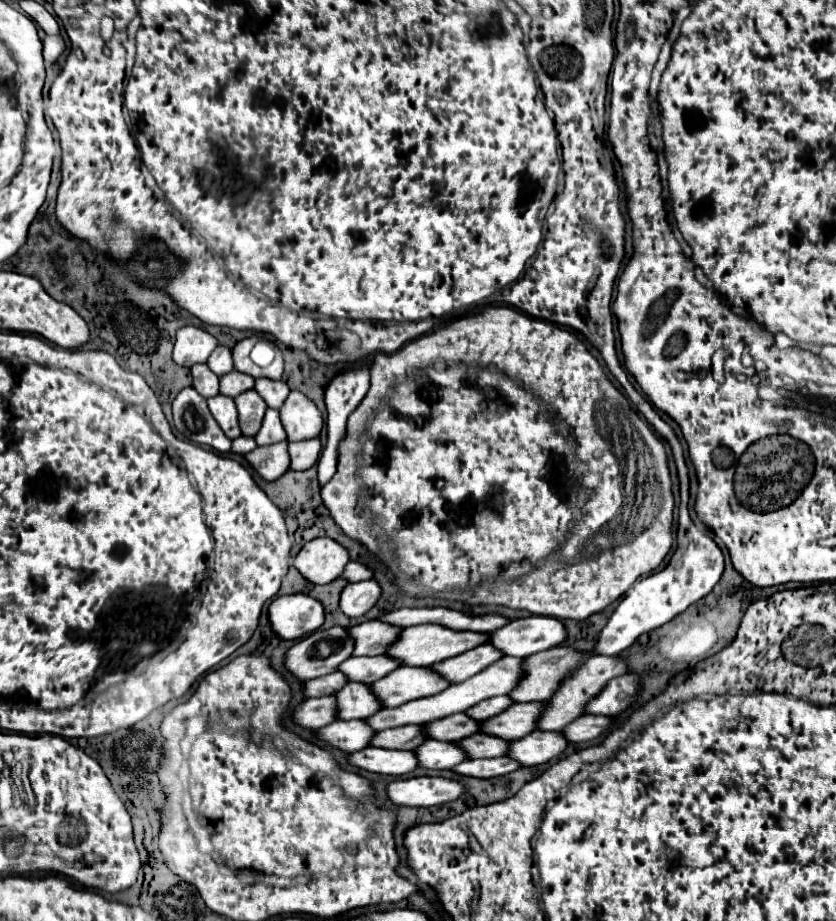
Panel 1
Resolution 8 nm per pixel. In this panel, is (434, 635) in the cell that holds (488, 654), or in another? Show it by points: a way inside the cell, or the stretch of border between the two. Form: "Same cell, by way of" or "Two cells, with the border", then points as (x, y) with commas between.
Two cells, with the border (429, 667), (434, 663), (441, 663), (443, 660), (461, 655), (463, 652), (468, 652), (471, 648), (480, 647), (481, 644), (488, 643)

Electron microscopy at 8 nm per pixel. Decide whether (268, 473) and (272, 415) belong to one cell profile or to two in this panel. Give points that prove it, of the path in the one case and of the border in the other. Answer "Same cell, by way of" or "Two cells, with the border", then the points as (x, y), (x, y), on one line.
Two cells, with the border (258, 447), (270, 446), (271, 444), (278, 444), (284, 442), (287, 439)

